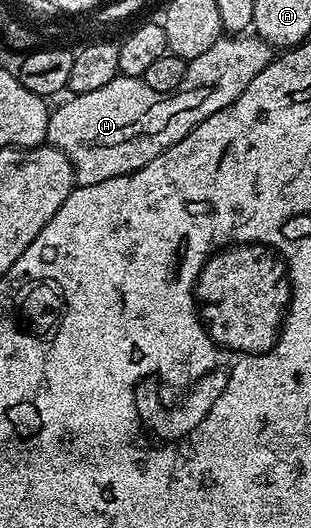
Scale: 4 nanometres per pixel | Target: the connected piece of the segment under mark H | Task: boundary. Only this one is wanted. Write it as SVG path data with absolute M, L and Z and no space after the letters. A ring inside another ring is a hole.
M243 33L238 37L220 38L216 46L205 49L201 57L190 60L185 73L185 81L181 81L174 95L159 95L153 89L149 89L149 85L145 85L142 78L118 74L101 89L80 95L72 94L59 108L54 108L49 117L46 142L52 147L61 149L65 157L69 157L75 170L75 182L78 186L97 185L97 181L109 181L109 177L128 175L149 165L149 161L165 153L165 149L177 145L177 141L181 141L194 127L201 125L205 117L213 117L213 113L237 101L237 97L245 93L245 85L253 81L253 77L247 75L247 59L251 59L251 65L259 65L261 69L265 69L271 63L272 58L271 44L254 34Z

